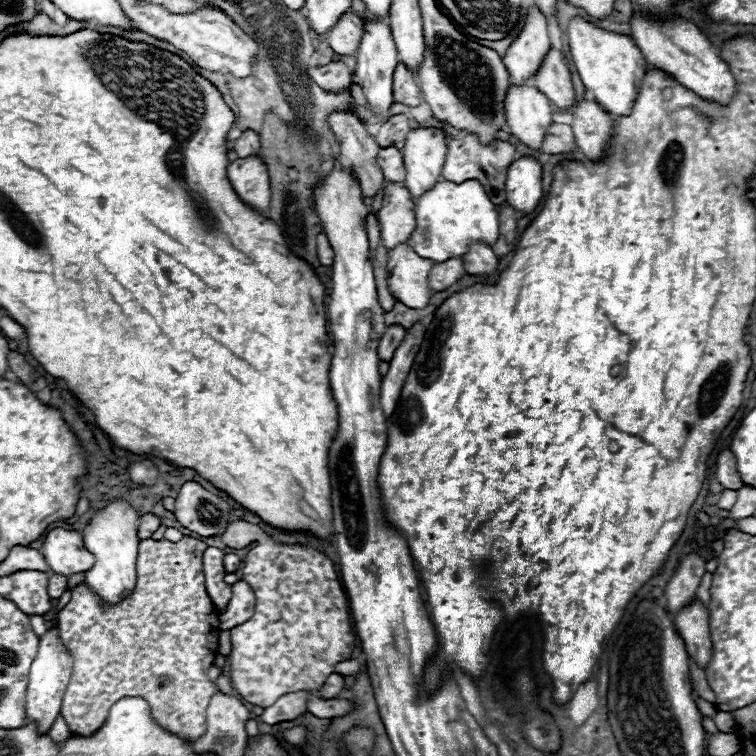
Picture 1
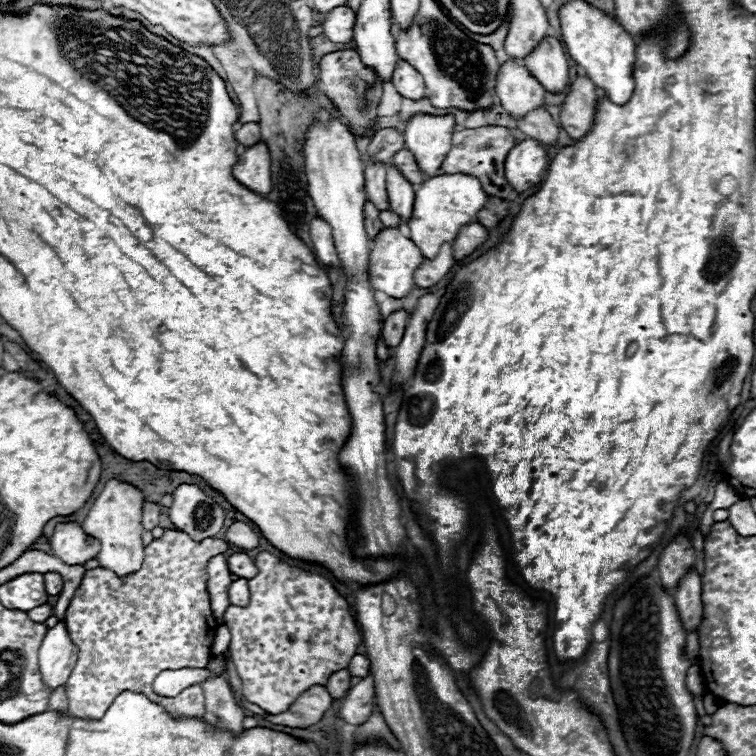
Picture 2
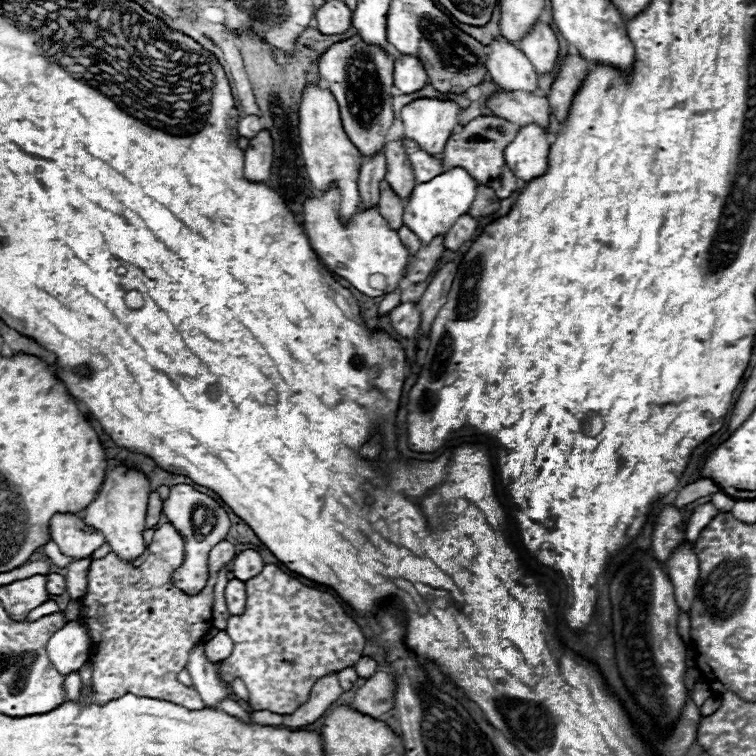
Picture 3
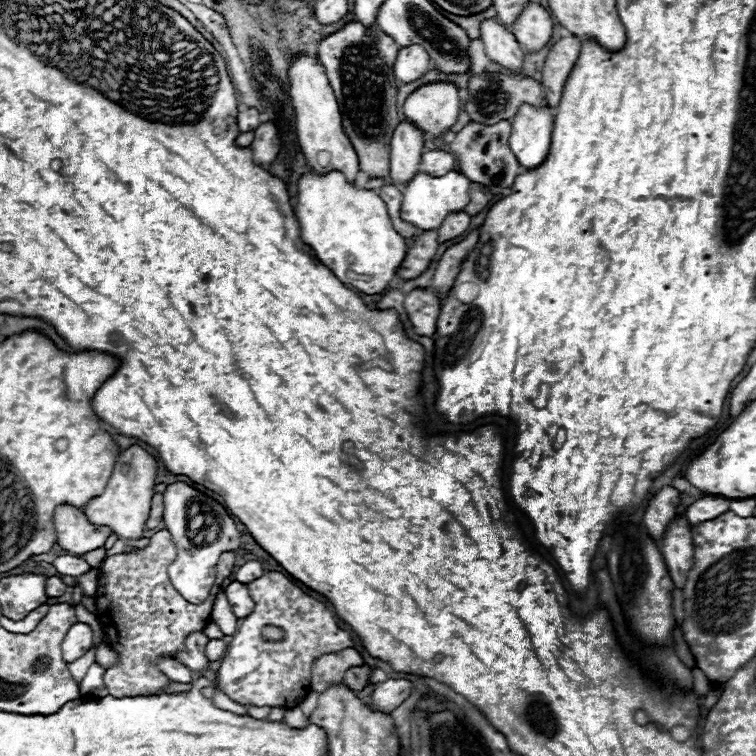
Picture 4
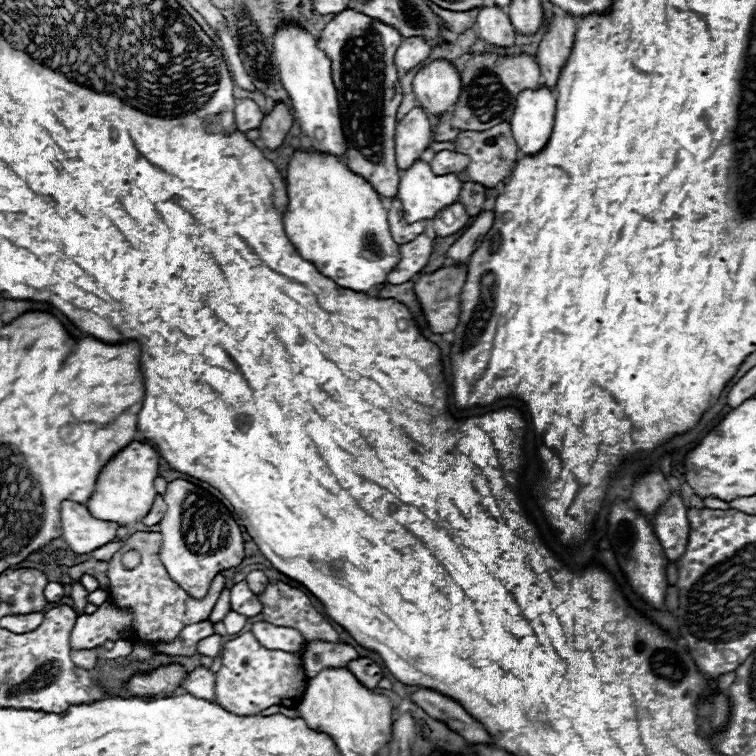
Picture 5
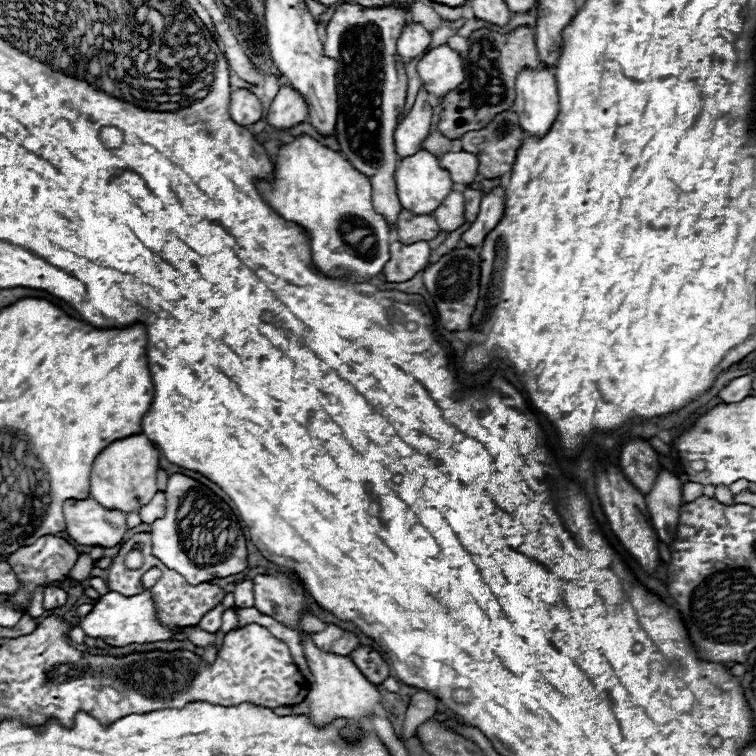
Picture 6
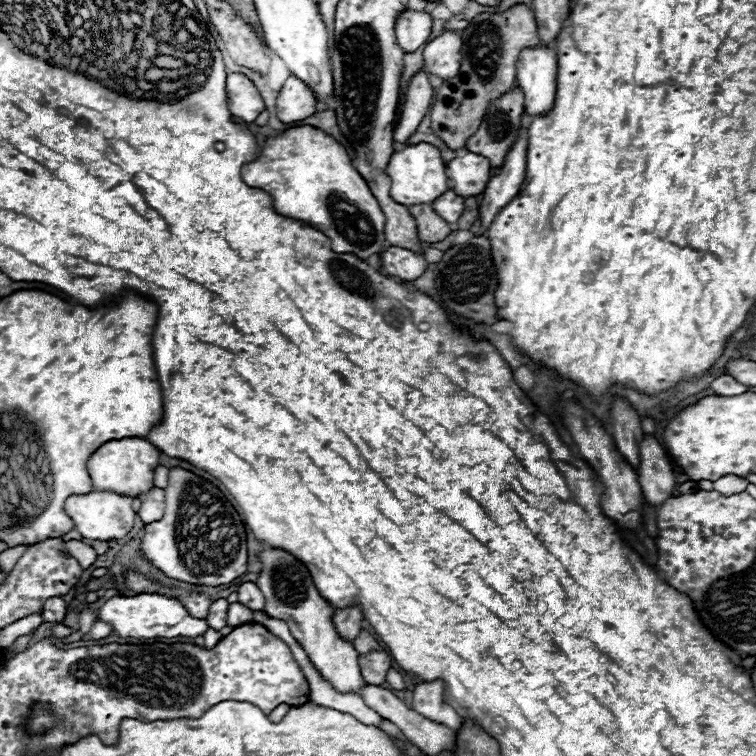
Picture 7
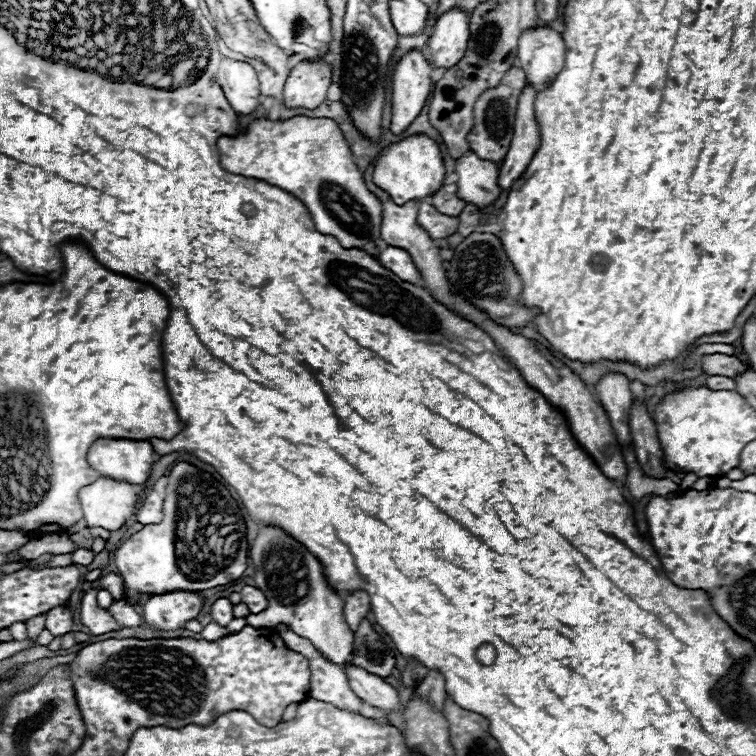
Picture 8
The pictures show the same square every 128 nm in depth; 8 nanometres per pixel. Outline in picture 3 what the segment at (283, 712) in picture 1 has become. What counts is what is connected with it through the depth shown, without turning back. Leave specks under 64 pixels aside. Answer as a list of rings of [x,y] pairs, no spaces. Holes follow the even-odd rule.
[[[328,674],[320,680],[316,680],[308,700],[304,704],[300,704],[300,708],[296,712],[292,712],[290,716],[284,714],[282,726],[298,728],[298,726],[308,726],[308,724],[316,722],[340,698],[340,694],[342,694],[342,688],[338,684],[336,674]]]

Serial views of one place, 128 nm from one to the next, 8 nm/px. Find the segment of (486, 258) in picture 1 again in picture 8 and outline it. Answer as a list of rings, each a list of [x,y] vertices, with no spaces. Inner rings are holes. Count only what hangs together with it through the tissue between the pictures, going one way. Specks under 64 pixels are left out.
[[[446,184],[444,188],[440,188],[440,192],[436,192],[432,196],[432,206],[440,212],[440,214],[446,214],[446,216],[460,216],[462,208],[466,206],[464,200],[460,200],[456,196],[456,190],[458,186],[456,184]]]

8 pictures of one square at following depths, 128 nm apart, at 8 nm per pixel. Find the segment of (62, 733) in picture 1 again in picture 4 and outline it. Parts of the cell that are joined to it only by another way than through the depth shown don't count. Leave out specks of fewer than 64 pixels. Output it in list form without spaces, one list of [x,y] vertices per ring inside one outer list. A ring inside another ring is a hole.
[[[90,648],[90,652],[88,652],[88,654],[84,654],[80,660],[76,660],[76,662],[68,664],[68,670],[70,670],[72,678],[76,680],[76,684],[80,684],[80,682],[82,682],[84,674],[86,674],[86,670],[90,668],[90,664],[92,664],[92,662],[94,662],[94,648]]]

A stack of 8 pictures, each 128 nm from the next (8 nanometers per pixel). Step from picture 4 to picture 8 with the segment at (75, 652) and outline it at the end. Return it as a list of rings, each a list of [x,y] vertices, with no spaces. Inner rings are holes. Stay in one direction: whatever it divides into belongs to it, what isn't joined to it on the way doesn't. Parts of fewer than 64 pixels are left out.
[[[170,592],[170,594],[160,594],[160,596],[150,596],[148,600],[142,602],[140,614],[142,614],[142,626],[152,628],[152,630],[180,630],[184,628],[186,622],[194,620],[202,608],[202,598],[194,592]]]

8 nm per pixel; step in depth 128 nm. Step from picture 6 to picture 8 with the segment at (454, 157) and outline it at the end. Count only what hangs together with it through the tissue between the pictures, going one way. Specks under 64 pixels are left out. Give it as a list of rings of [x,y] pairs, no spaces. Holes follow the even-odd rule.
[[[466,154],[456,160],[458,196],[478,208],[490,206],[498,196],[498,166],[492,160],[482,160],[476,154]]]

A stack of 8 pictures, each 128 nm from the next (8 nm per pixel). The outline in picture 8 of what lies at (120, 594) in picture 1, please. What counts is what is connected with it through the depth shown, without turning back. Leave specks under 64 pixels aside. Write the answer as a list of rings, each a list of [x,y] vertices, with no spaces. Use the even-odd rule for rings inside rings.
[[[98,438],[88,450],[88,464],[104,478],[140,486],[148,480],[156,452],[148,440]]]

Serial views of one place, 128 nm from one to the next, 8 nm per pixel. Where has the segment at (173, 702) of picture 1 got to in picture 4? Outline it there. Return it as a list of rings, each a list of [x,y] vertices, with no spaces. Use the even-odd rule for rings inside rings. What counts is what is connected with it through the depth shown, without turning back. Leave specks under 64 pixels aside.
[[[166,530],[166,540],[150,540],[150,544],[144,550],[132,552],[132,554],[112,554],[106,556],[98,568],[98,590],[96,590],[96,618],[102,624],[104,636],[108,638],[110,650],[118,656],[118,664],[108,668],[104,672],[104,686],[110,692],[110,696],[122,698],[122,696],[154,696],[162,694],[168,686],[168,676],[156,668],[156,660],[166,656],[174,658],[182,648],[186,638],[192,632],[200,632],[210,624],[212,606],[218,594],[218,588],[224,578],[228,578],[236,564],[236,552],[222,552],[218,566],[216,566],[216,582],[208,596],[208,600],[200,604],[190,604],[184,600],[178,592],[170,592],[170,578],[166,574],[168,564],[176,558],[176,544],[172,542],[172,534]]]

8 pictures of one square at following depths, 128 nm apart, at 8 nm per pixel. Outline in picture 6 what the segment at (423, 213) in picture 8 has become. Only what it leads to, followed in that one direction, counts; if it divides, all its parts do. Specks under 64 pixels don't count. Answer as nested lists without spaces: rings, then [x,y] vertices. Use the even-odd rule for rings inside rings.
[[[402,210],[398,214],[398,220],[394,224],[394,232],[398,236],[398,242],[402,244],[414,244],[418,240],[432,240],[440,234],[440,228],[436,224],[434,216],[414,216],[408,210]]]

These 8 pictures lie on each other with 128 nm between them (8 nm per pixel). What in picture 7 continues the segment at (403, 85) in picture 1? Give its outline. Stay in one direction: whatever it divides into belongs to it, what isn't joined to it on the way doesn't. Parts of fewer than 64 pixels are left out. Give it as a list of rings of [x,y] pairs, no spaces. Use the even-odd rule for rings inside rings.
[[[404,10],[396,20],[396,40],[404,52],[414,52],[424,46],[432,32],[432,18],[426,12]]]

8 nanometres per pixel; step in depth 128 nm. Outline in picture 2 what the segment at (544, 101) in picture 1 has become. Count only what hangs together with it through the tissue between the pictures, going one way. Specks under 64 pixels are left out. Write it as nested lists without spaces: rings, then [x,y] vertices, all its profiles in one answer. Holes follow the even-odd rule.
[[[506,60],[504,64],[500,64],[496,80],[496,96],[502,108],[514,120],[520,120],[528,112],[544,106],[542,84],[516,60]]]

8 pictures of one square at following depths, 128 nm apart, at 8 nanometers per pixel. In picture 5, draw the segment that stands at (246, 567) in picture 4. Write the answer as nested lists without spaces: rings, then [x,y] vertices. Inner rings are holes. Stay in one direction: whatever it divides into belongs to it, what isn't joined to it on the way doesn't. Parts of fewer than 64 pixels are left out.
[[[252,570],[252,572],[248,572],[248,576],[246,576],[246,584],[248,584],[248,588],[252,588],[254,594],[262,592],[266,582],[268,582],[268,578],[264,576],[262,570]]]

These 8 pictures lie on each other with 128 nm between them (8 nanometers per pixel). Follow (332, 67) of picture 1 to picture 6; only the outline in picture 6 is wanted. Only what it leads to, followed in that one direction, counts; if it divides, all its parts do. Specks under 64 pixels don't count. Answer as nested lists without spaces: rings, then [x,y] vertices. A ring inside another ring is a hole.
[[[344,2],[336,8],[326,26],[324,54],[336,60],[338,80],[338,122],[336,138],[346,160],[372,184],[374,208],[394,226],[402,210],[394,172],[398,154],[394,148],[394,130],[406,100],[404,62],[396,52],[396,42],[406,26],[406,12],[396,6],[362,8],[360,4]]]

